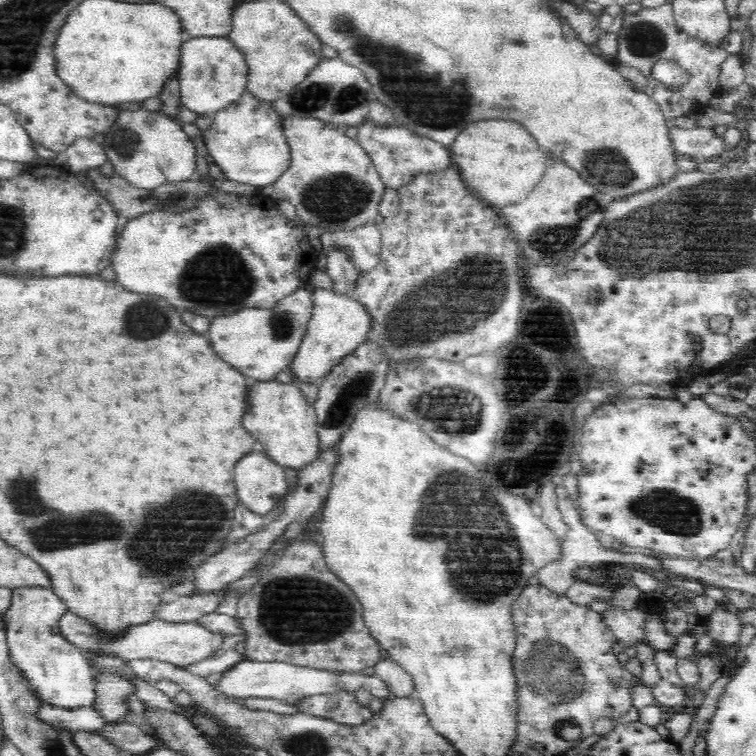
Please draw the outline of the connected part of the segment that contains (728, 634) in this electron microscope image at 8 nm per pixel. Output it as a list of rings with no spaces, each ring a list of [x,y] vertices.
[[[714,606],[712,614],[708,617],[710,636],[720,644],[730,645],[738,641],[742,623],[736,613],[730,612],[730,608]]]

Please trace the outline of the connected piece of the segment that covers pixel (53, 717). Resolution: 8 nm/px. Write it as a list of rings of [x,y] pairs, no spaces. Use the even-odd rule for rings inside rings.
[[[46,705],[36,707],[33,718],[52,729],[74,732],[77,730],[102,730],[106,723],[102,721],[91,706],[74,708],[73,711],[62,710]]]

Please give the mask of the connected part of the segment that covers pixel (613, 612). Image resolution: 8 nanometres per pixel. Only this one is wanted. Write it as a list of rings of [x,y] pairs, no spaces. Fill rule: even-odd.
[[[612,607],[603,610],[599,615],[605,627],[626,646],[634,646],[636,642],[645,641],[643,638],[644,610]]]

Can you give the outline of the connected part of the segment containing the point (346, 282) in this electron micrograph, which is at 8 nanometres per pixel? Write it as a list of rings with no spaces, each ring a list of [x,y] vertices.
[[[334,250],[328,252],[325,275],[329,276],[329,279],[333,282],[330,289],[334,294],[353,295],[360,274],[345,252]]]

